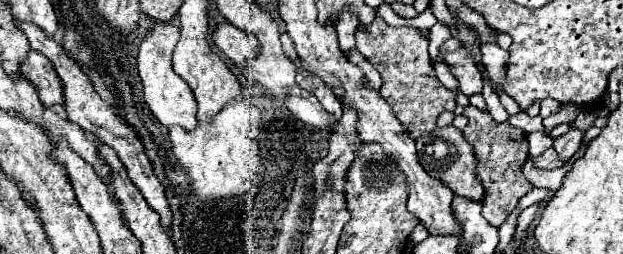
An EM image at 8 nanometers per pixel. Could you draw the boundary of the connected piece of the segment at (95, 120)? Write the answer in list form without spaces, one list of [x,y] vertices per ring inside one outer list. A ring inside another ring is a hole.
[[[17,23],[17,27],[27,35],[31,49],[43,53],[43,55],[55,65],[55,71],[59,71],[59,75],[61,75],[61,79],[63,79],[63,93],[65,93],[65,97],[67,97],[65,109],[67,109],[69,121],[77,123],[79,127],[83,127],[83,129],[89,131],[89,133],[99,135],[99,139],[101,139],[105,145],[109,145],[109,147],[119,155],[121,163],[125,165],[125,169],[127,169],[127,173],[129,173],[129,179],[137,185],[137,189],[143,193],[145,201],[153,207],[153,211],[159,213],[159,217],[161,217],[161,227],[163,227],[167,233],[171,233],[173,213],[171,213],[169,203],[167,203],[167,197],[165,197],[165,187],[163,187],[163,183],[157,179],[157,175],[153,173],[153,165],[151,165],[149,157],[145,155],[143,143],[139,141],[139,137],[137,137],[137,133],[133,131],[133,127],[129,127],[127,123],[123,123],[123,121],[115,115],[115,111],[109,107],[109,103],[105,103],[105,101],[99,97],[99,93],[95,91],[91,79],[65,55],[63,47],[61,47],[61,43],[59,43],[57,39],[45,37],[43,29],[35,27],[35,23]]]

